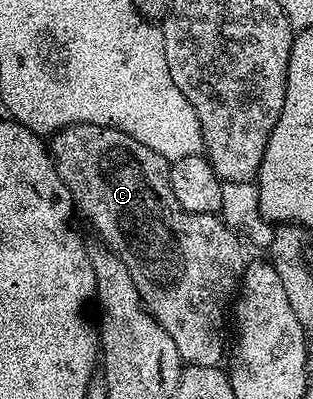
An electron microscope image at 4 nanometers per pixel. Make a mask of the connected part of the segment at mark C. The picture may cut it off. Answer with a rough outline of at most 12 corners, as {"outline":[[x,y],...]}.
{"outline":[[97,124],[50,135],[96,239],[187,366],[219,366],[244,243]]}

